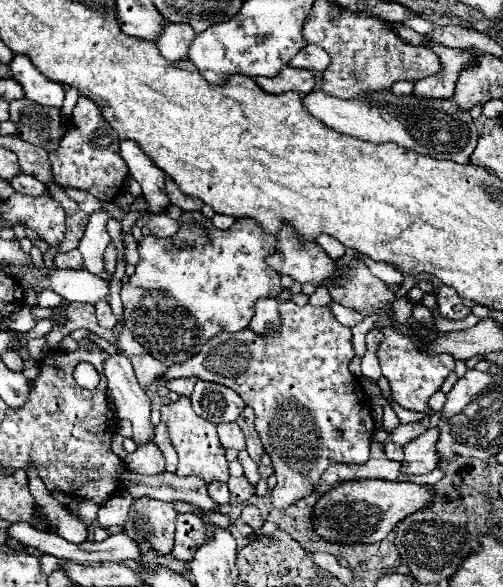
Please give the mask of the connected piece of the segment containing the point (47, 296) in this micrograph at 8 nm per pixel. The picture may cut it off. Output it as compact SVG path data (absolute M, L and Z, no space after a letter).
M50 289L41 292L38 299L38 305L46 308L58 307L61 302L62 298Z

